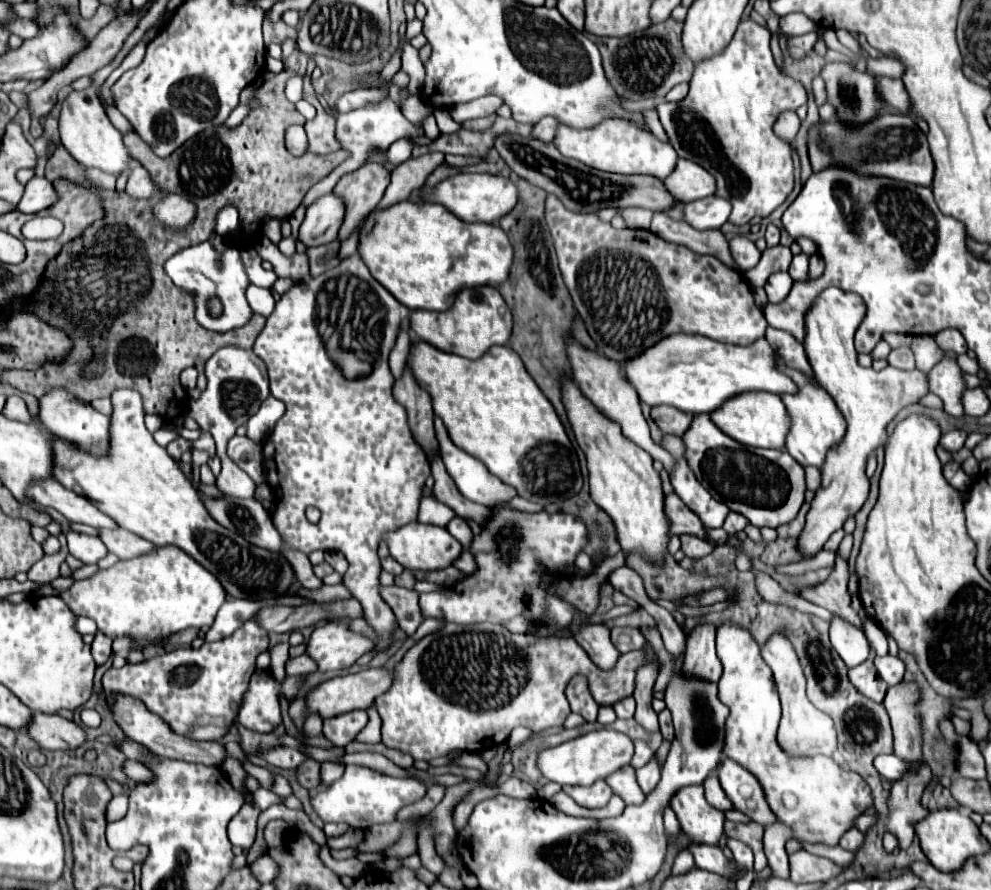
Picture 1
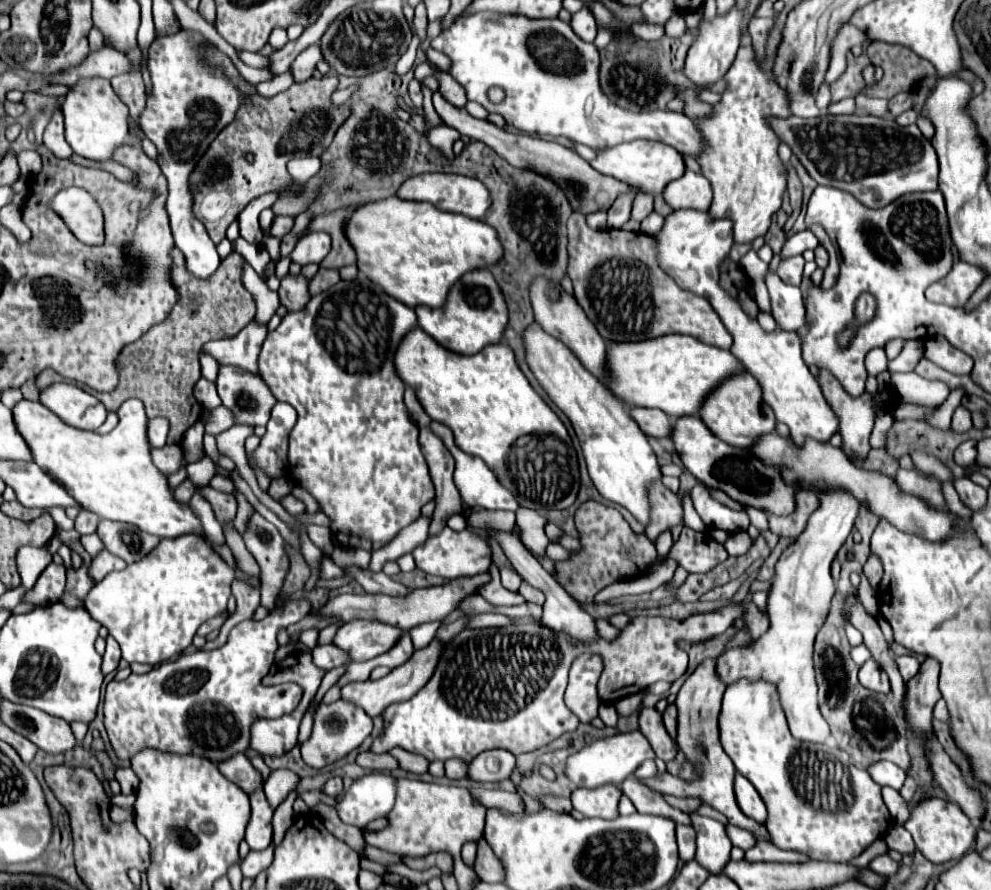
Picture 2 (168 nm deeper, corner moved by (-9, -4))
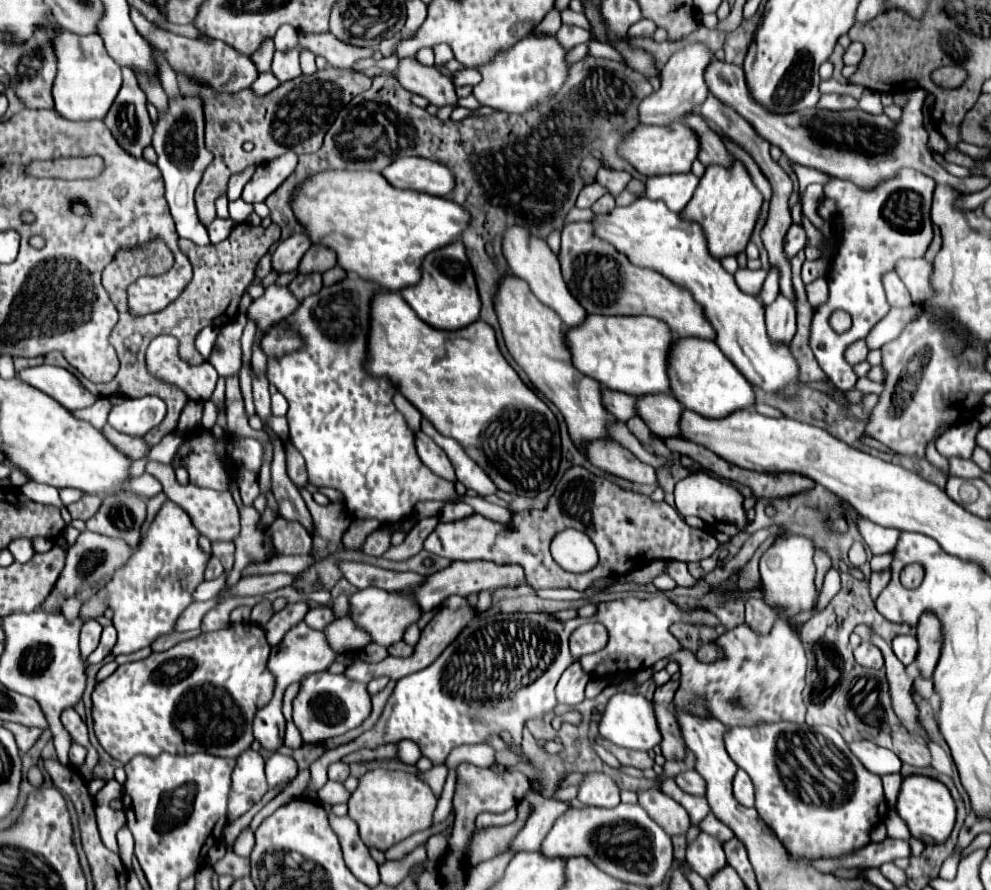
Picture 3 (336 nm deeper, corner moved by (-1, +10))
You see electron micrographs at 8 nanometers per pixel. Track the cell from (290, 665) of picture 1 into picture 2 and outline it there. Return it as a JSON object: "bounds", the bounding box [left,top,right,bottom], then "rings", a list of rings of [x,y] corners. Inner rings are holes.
{"bounds":[313,643,351,671],"rings":[[[329,643],[329,645],[317,645],[313,649],[313,659],[315,659],[317,667],[323,667],[327,671],[333,669],[333,667],[341,667],[341,665],[349,665],[351,663],[347,651],[339,649],[333,643]]]}

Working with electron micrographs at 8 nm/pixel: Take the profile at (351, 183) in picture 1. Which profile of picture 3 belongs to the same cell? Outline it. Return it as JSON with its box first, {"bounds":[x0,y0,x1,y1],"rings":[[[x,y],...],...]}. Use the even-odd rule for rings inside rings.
{"bounds":[299,243,337,273],"rings":[[[315,243],[307,251],[307,255],[301,259],[299,273],[313,273],[313,271],[323,273],[335,265],[337,265],[337,253],[333,253],[333,249],[325,247],[321,243]]]}

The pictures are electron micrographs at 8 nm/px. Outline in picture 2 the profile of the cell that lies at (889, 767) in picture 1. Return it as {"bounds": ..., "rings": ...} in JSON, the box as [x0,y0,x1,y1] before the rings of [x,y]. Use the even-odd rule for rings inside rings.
{"bounds":[867,761,905,791],"rings":[[[877,761],[877,763],[873,763],[867,771],[869,771],[871,779],[873,779],[875,783],[879,783],[881,787],[889,785],[889,787],[893,787],[893,789],[897,789],[897,791],[903,787],[905,773],[903,773],[895,763],[891,763],[891,761]]]}

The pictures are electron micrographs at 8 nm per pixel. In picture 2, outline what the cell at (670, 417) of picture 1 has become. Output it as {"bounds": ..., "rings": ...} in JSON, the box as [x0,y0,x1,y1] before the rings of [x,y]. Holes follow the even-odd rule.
{"bounds":[629,407,673,437],"rings":[[[631,407],[629,415],[631,415],[631,419],[635,419],[635,423],[639,423],[641,431],[649,437],[669,437],[671,435],[673,419],[659,409]]]}

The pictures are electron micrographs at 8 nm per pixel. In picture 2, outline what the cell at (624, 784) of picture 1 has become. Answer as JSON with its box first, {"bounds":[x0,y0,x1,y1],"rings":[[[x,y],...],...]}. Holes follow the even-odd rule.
{"bounds":[623,777,691,825],"rings":[[[633,777],[623,781],[623,793],[633,801],[633,805],[637,807],[639,813],[659,815],[659,817],[671,819],[677,825],[691,825],[691,817],[687,813],[683,813],[679,809],[673,809],[671,805],[665,803],[661,793],[651,791],[647,785],[635,781]]]}

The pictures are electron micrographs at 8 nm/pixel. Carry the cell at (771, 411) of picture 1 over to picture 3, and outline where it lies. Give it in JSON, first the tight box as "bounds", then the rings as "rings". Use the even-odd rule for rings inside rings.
{"bounds":[669,337,755,419],"rings":[[[687,337],[675,341],[669,363],[671,393],[689,411],[695,411],[707,419],[723,419],[739,409],[751,409],[755,405],[755,391],[751,383],[735,369],[735,365],[723,355],[715,341]]]}

